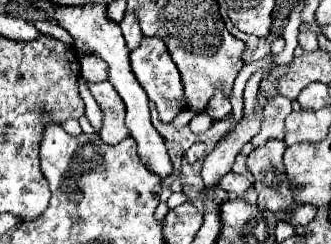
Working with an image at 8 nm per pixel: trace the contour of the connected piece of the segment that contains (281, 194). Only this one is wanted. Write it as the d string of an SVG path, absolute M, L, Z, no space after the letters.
M269 141L267 145L263 147L255 147L253 153L247 157L247 167L249 171L253 173L255 177L255 191L259 195L257 199L257 207L259 209L267 209L271 211L273 215L277 213L283 213L283 217L279 221L285 221L293 227L297 225L305 225L313 219L315 211L313 211L313 205L299 205L295 203L293 199L293 193L291 193L291 185L289 185L289 179L285 175L285 167L283 167L283 153L285 153L285 143L283 141Z

